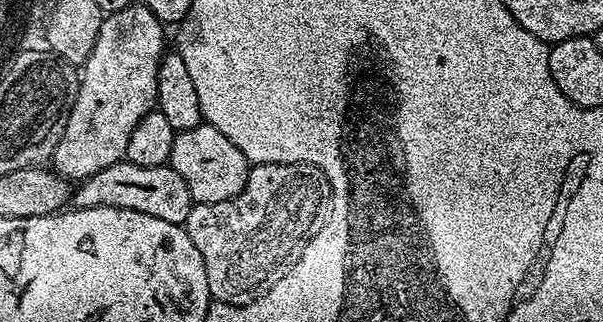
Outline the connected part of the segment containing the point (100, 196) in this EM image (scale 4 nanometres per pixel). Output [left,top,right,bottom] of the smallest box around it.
[71,159,194,226]

